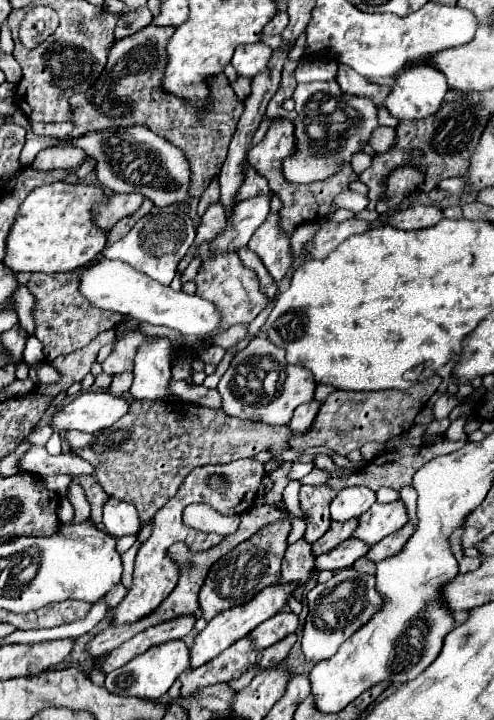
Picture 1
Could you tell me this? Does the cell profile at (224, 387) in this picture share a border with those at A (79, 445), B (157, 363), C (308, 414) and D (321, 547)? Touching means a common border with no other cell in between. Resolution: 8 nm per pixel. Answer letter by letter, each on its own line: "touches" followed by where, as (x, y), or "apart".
A: touches (250, 419)
B: apart
C: touches (295, 408)
D: apart

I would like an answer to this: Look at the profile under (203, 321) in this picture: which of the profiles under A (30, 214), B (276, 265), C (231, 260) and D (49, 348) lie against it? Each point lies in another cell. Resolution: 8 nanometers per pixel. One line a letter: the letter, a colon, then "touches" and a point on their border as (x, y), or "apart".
A: touches (88, 263)
B: apart
C: touches (214, 306)
D: touches (93, 304)

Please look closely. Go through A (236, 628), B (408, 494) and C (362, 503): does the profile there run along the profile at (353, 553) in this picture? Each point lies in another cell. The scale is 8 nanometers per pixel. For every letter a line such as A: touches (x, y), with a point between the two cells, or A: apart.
A: apart
B: apart
C: apart

